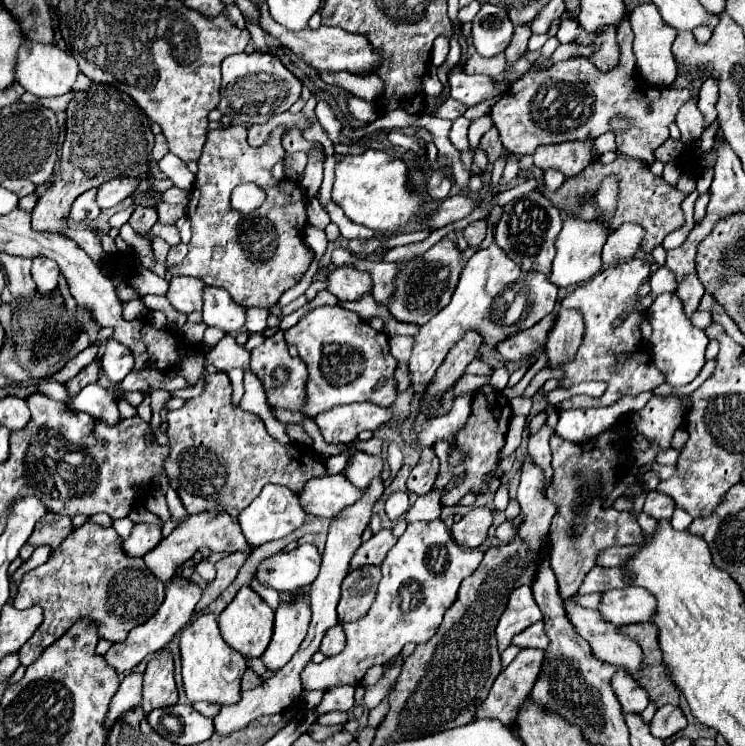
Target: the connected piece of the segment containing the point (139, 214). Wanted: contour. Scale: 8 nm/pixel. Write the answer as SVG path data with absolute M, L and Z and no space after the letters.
M136 207L128 223L134 227L138 235L146 235L152 229L152 225L156 223L156 219L158 219L158 213L154 207Z

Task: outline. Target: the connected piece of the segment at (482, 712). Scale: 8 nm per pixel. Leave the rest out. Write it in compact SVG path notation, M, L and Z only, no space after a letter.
M522 649L516 659L502 669L502 673L496 677L488 697L484 699L484 705L480 705L480 709L476 709L476 719L498 719L500 723L514 727L516 725L516 713L520 711L520 705L526 701L538 673L540 673L540 665L544 661L544 651L538 649Z

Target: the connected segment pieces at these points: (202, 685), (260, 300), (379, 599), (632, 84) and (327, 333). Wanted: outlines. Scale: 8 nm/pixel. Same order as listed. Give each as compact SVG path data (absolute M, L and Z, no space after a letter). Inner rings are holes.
M202 613L182 629L180 635L182 679L190 703L214 701L218 705L232 705L240 701L240 679L246 671L246 659L234 651L220 635L218 619L212 613Z
M242 125L210 131L202 157L198 161L198 175L190 195L190 203L186 207L186 215L192 223L192 241L188 243L186 259L180 265L168 269L170 275L190 275L202 279L206 285L226 289L238 305L264 307L264 309L270 309L286 289L294 287L300 281L300 277L306 273L312 261L312 253L304 245L306 193L298 183L276 181L270 173L272 167L286 157L286 151L282 149L282 135L284 129L274 129L272 137L268 137L268 141L262 147L254 149L248 145L246 127ZM240 183L254 183L262 187L266 193L266 201L248 215L230 207L230 193Z
M434 519L428 523L410 523L404 531L404 535L398 539L398 543L388 551L388 555L384 557L380 571L382 571L382 579L378 585L378 593L376 599L368 611L366 617L362 617L360 621L354 623L344 623L344 633L346 633L346 649L340 655L334 657L326 657L322 663L308 663L308 667L302 671L302 685L304 689L332 689L336 685L358 685L364 677L364 673L368 671L368 667L376 665L384 665L388 663L394 655L398 655L402 651L402 647L406 643L424 643L430 641L436 635L436 629L440 627L440 621L448 609L448 605L452 605L452 601L456 601L456 593L458 593L458 585L460 581L464 581L464 577L468 577L468 573L472 573L478 565L480 565L480 557L484 553L480 549L464 549L462 545L456 545L456 541L452 541L444 521Z
M622 21L616 31L620 43L620 65L616 69L602 73L586 57L576 57L574 61L568 59L556 63L550 71L530 71L492 105L492 121L510 153L532 155L540 145L596 139L602 133L614 133L610 127L612 117L624 117L628 119L628 131L616 133L618 153L644 163L654 161L654 151L670 137L668 127L688 99L688 91L670 87L660 87L656 91L638 79L634 73L630 21Z
M338 305L316 307L284 335L288 345L298 347L300 359L308 367L306 403L302 415L316 417L318 413L344 403L370 401L380 407L394 403L396 389L392 373L396 369L396 359L390 355L388 337L372 329L356 313L346 311Z

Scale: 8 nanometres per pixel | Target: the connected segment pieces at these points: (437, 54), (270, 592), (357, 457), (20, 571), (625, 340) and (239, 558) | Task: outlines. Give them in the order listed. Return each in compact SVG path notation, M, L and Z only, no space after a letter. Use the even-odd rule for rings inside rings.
M438 37L432 47L432 65L442 67L448 57L448 51L450 51L450 41L446 37Z
M256 579L250 583L250 587L272 607L272 609L276 609L278 605L280 605L280 601L278 601L278 593L276 593L276 589L264 589L264 585L260 585Z
M354 451L344 469L344 477L358 489L364 489L364 485L368 485L374 477L382 473L382 467L384 467L384 461L380 457Z
M44 545L37 547L30 559L24 562L11 576L11 582L14 584L19 584L23 575L36 567L44 564L51 555L51 547L49 545Z
M634 257L626 263L618 263L596 273L596 277L592 277L590 281L586 281L584 285L576 287L566 295L566 299L562 301L562 307L580 309L584 315L584 323L588 325L588 333L584 333L584 341L576 351L574 359L562 365L562 371L564 371L560 379L562 387L572 387L582 381L606 381L608 389L598 401L600 401L600 407L608 407L624 395L640 395L664 383L664 375L652 363L648 353L648 343L642 341L642 335L640 335L638 325L640 325L642 313L638 313L638 309L634 307L634 301L636 301L634 295L640 283L648 277L648 271L650 271L650 263L646 259ZM622 313L628 313L628 319L620 327L612 329L614 319L620 317Z
M236 551L236 553L230 553L230 555L224 555L218 563L216 563L216 571L218 571L218 575L216 575L216 579L204 589L204 593L202 593L202 599L200 599L200 603L198 603L198 607L196 607L196 611L200 611L200 609L204 609L208 603L212 603L234 579L236 579L236 575L238 575L238 571L242 569L242 565L246 563L246 559L250 557L250 551L248 553L244 553L244 551Z

